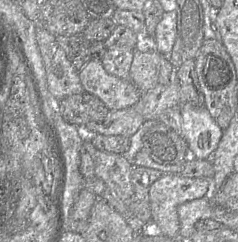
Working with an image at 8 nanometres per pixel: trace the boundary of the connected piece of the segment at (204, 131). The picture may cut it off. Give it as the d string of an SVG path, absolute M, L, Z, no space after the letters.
M191 102L180 104L182 137L185 139L190 157L211 159L222 135L218 125L205 106Z

